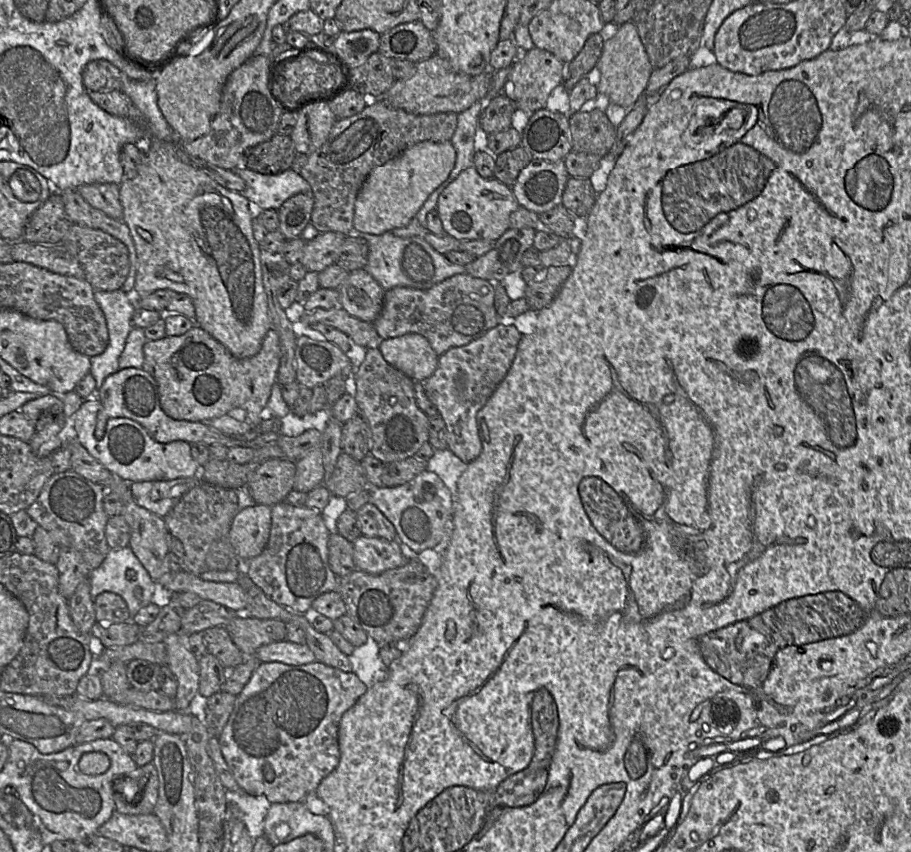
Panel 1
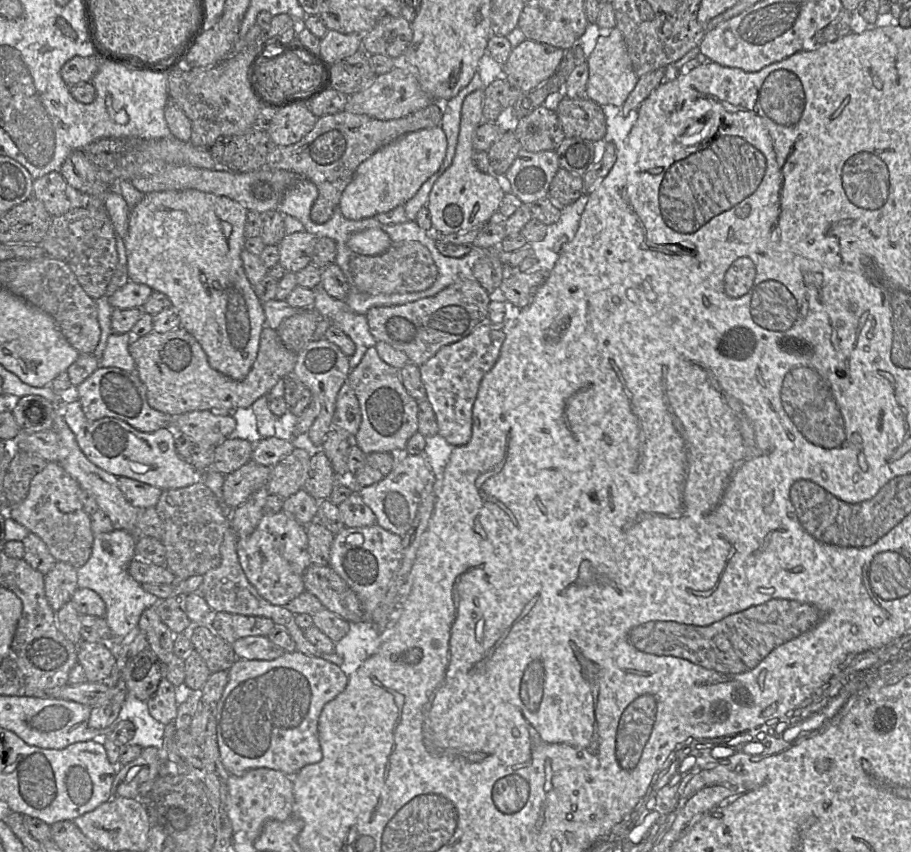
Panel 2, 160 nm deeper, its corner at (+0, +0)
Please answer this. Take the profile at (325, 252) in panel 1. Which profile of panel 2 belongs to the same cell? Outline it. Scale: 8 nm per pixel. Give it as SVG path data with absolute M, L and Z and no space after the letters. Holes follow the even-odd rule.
M306 231L286 234L277 244L279 264L291 273L296 273L311 264L311 255L317 238L319 237Z

